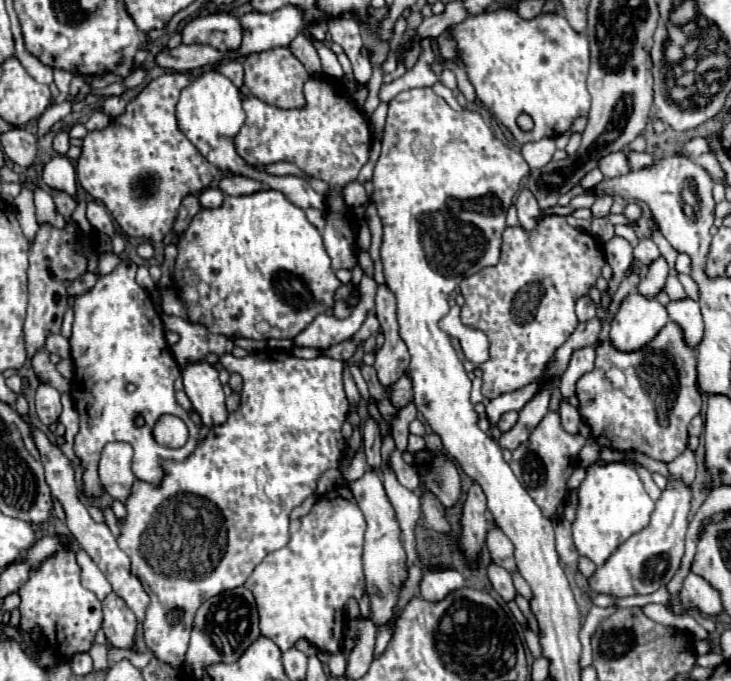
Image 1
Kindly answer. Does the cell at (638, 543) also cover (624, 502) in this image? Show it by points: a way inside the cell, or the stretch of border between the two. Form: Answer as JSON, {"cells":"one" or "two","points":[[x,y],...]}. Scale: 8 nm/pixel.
{"cells":"two","points":[[604,563],[634,533],[639,533],[650,524],[650,519],[655,509],[655,502]]}

